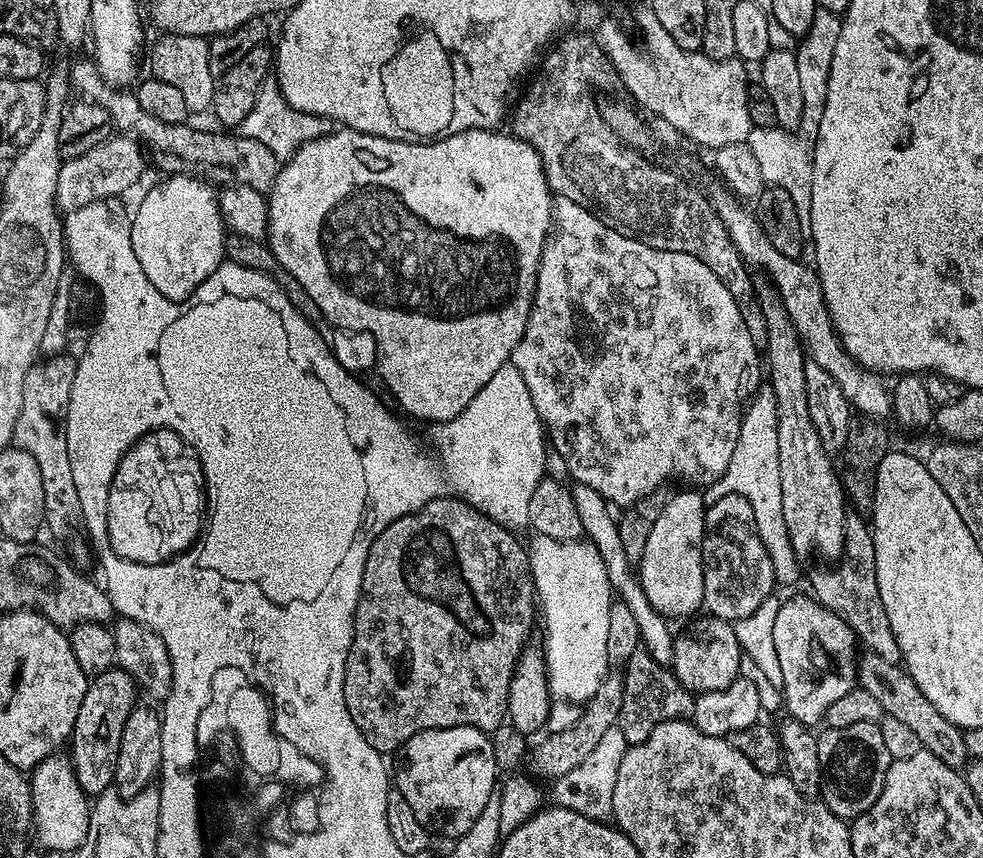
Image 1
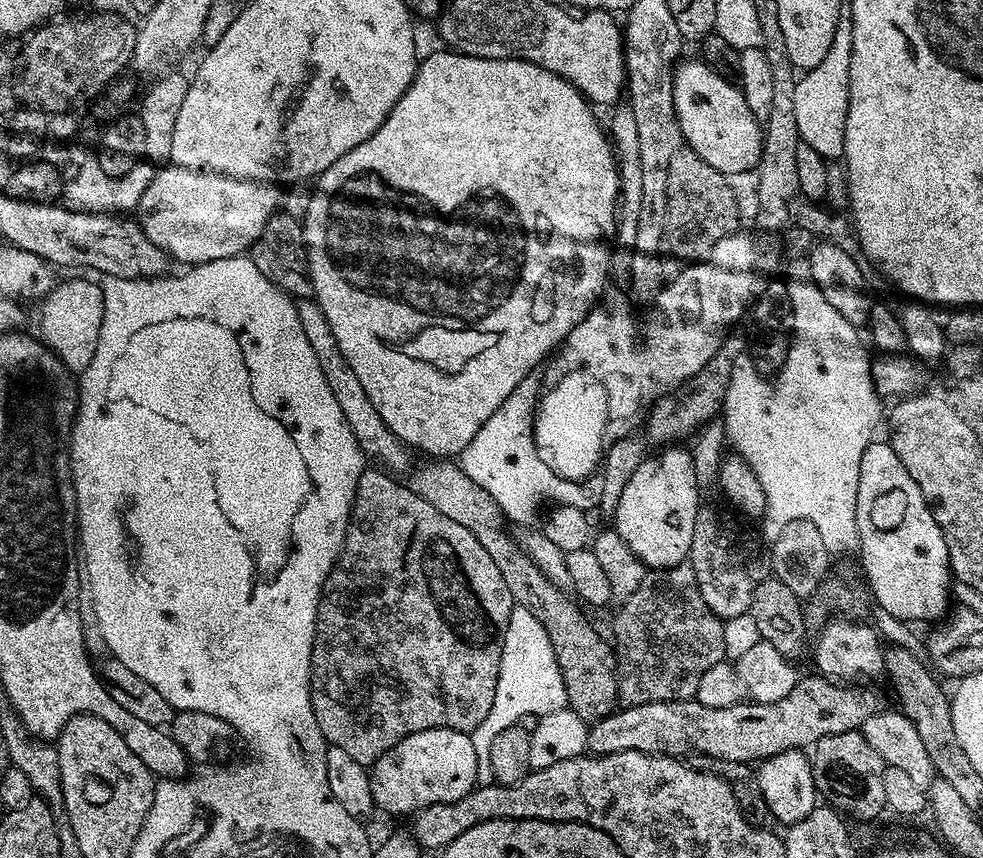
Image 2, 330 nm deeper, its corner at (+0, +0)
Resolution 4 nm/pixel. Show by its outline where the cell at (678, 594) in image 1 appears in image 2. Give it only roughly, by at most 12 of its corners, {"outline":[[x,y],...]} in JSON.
{"outline":[[691,451],[634,470],[614,530],[649,569],[688,560],[702,507]]}

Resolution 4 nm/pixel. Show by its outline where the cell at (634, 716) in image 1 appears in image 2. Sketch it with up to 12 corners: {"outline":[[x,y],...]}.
{"outline":[[691,563],[645,571],[612,628],[621,705],[693,699],[725,659]]}

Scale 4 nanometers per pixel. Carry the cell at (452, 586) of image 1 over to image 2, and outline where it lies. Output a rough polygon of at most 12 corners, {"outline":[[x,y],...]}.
{"outline":[[365,467],[310,702],[375,764],[494,706],[486,546]]}

